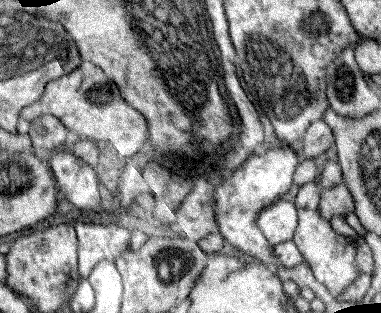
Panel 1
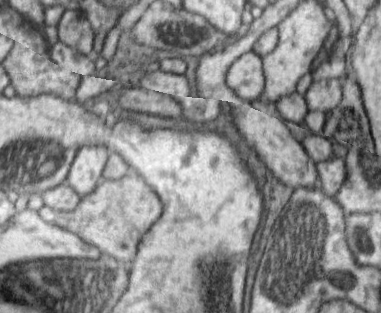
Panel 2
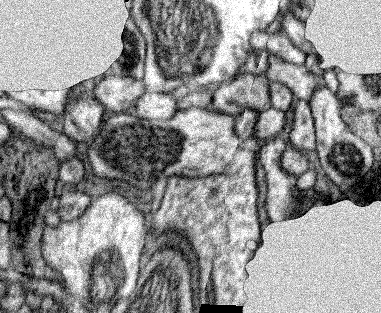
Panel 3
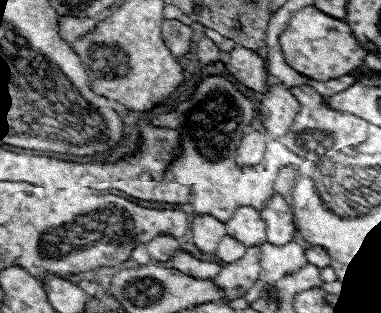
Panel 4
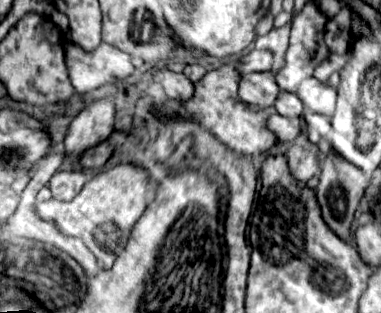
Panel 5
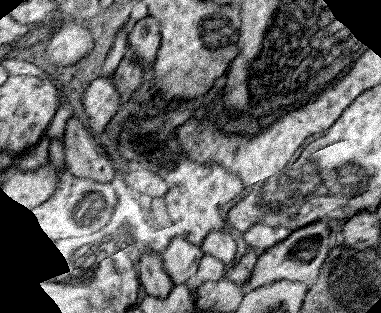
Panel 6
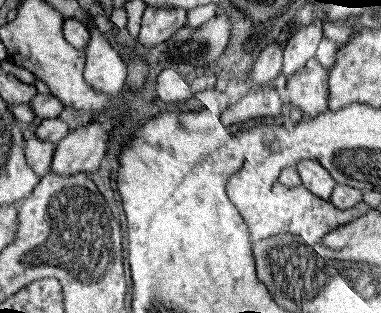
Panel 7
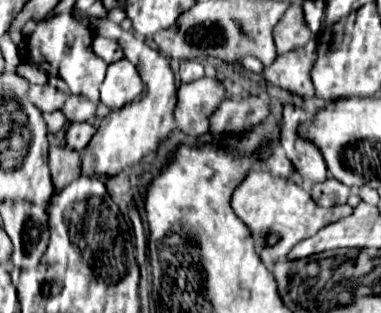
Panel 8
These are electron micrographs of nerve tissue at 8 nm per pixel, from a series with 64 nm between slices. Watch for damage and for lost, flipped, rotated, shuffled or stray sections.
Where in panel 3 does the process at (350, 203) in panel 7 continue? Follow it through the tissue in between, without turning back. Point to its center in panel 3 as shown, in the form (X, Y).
(73, 205)

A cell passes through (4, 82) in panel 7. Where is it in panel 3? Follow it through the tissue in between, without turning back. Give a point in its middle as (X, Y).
(298, 79)

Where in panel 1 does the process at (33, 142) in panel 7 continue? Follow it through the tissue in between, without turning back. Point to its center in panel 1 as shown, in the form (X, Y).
(317, 137)

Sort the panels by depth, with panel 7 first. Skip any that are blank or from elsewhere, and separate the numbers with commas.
7, 2, 8, 1, 5, 6, 4, 3

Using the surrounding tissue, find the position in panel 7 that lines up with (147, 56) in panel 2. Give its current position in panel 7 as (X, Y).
(229, 71)

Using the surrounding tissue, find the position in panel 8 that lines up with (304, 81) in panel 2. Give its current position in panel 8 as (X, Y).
(59, 85)

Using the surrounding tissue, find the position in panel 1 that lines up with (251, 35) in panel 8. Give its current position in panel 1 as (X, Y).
(139, 273)

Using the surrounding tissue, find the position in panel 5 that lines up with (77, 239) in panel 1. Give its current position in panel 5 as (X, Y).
(71, 81)

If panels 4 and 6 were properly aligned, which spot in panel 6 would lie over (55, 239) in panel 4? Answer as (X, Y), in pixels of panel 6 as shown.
(345, 174)

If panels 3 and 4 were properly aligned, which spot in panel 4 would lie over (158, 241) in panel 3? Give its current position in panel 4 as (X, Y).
(117, 120)

